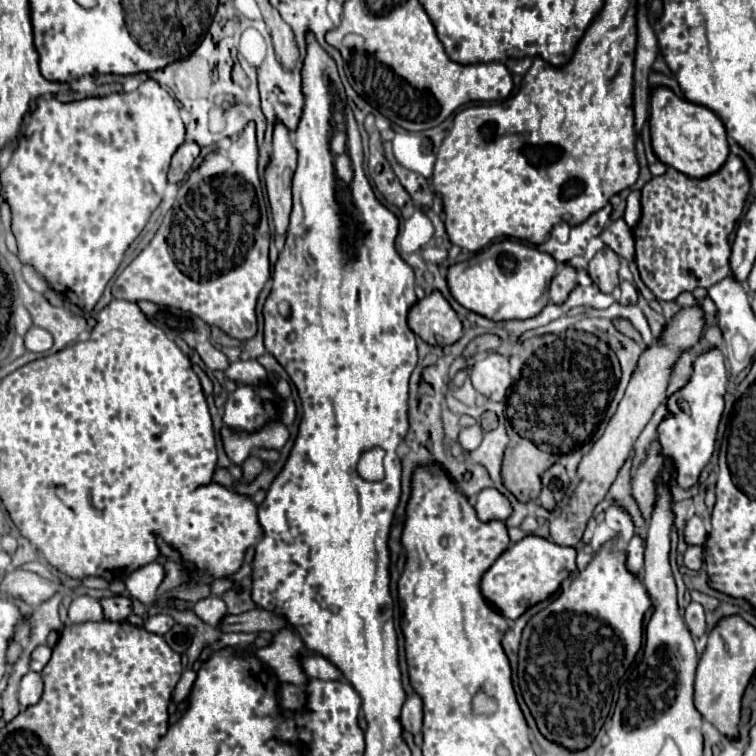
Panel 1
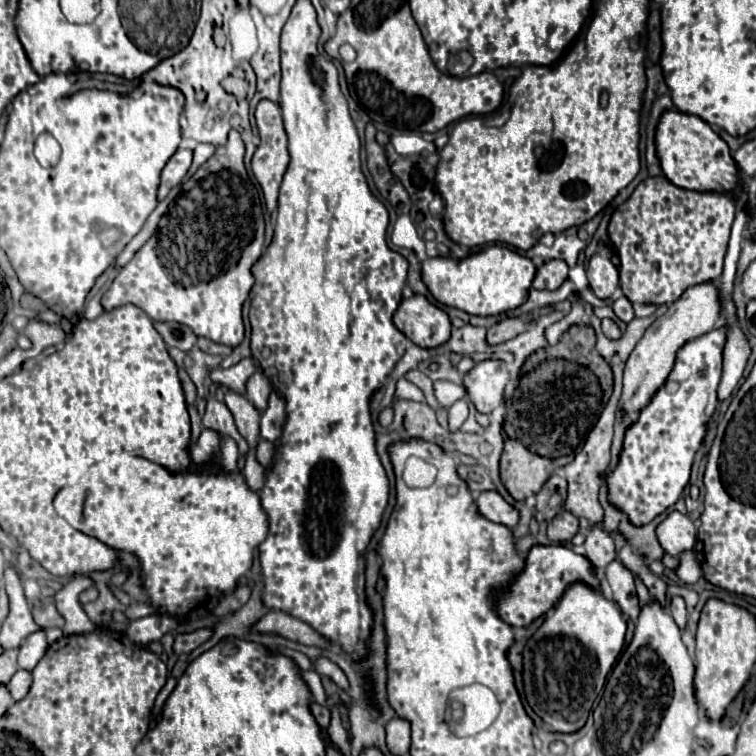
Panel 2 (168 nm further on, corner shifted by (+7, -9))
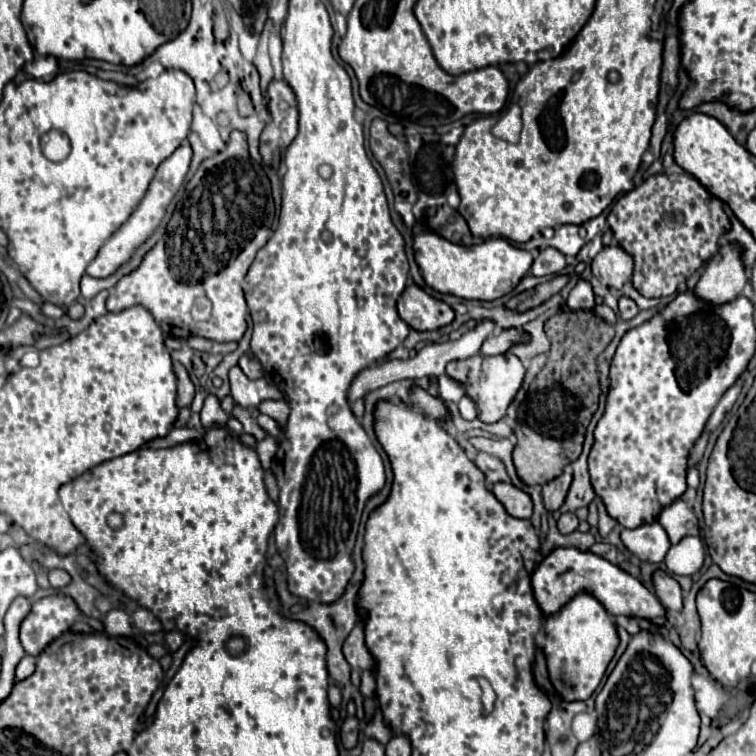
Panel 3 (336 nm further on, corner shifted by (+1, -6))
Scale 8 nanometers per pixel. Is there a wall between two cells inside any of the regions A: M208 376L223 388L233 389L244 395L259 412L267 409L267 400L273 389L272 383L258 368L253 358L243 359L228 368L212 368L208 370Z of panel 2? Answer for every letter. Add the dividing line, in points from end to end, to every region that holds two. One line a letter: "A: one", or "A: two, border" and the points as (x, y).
A: two, border (258, 368), (245, 381), (244, 394)

